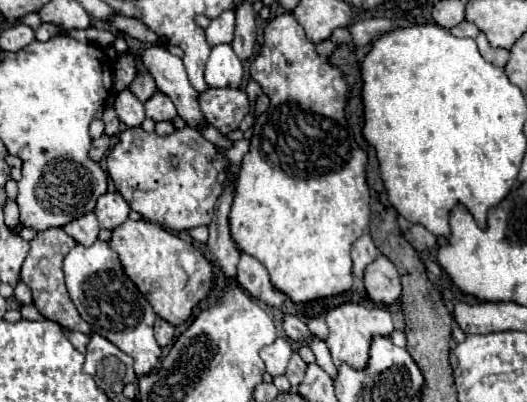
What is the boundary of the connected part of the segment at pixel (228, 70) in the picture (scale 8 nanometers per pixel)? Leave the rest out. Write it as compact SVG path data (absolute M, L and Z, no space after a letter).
M229 44L211 48L211 56L205 66L205 82L209 88L239 86L243 78L243 64Z

